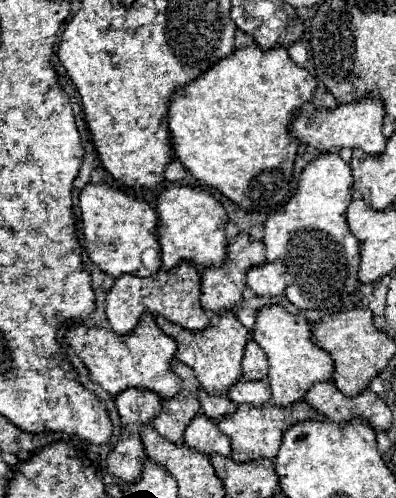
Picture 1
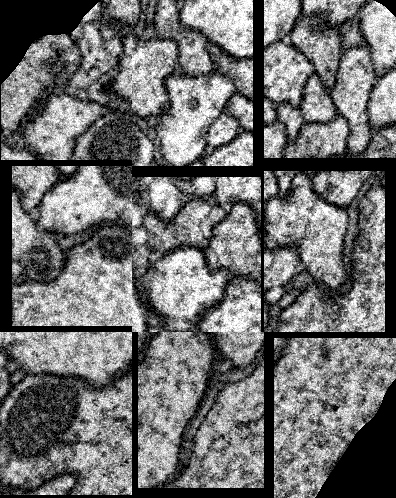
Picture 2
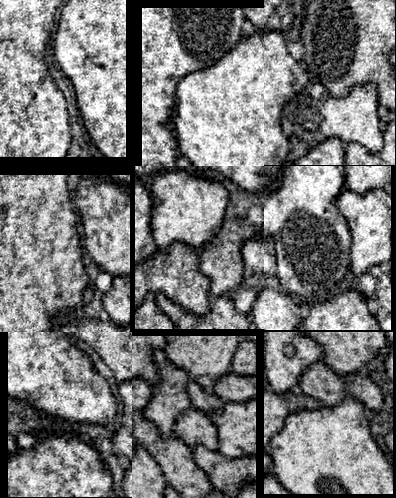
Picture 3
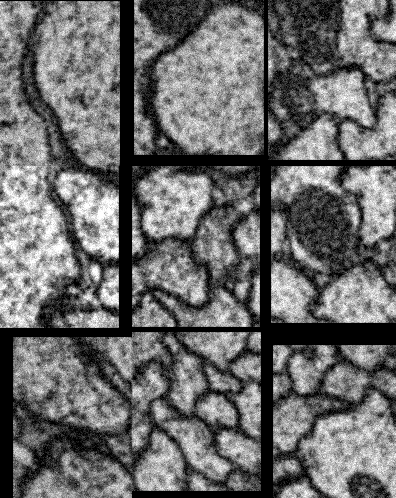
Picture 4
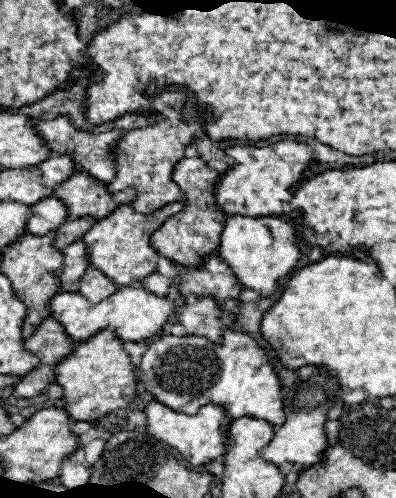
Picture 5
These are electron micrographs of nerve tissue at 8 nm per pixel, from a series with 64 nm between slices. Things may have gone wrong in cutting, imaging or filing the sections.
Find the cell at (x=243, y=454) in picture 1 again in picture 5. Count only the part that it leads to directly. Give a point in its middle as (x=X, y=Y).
(x=33, y=266)

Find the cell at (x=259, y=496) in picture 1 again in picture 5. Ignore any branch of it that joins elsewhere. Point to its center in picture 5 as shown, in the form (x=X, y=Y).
(x=3, y=223)

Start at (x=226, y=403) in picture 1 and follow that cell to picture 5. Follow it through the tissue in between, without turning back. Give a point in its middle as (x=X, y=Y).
(x=70, y=231)

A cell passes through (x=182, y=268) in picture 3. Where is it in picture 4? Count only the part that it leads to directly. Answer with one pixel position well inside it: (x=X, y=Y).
(x=169, y=264)

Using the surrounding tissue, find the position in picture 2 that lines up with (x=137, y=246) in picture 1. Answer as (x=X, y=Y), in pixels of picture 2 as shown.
(x=237, y=303)

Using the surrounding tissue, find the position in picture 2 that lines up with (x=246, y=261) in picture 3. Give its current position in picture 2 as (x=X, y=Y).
(x=172, y=216)

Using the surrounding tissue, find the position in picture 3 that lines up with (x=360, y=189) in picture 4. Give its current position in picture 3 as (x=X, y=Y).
(x=352, y=211)

